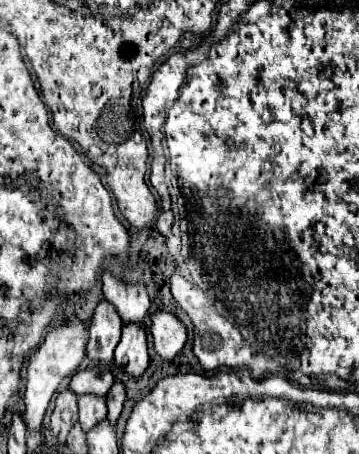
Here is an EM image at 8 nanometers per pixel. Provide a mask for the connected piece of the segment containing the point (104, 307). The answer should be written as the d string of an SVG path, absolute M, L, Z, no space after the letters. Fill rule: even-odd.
M102 301L96 307L88 333L90 341L86 345L86 355L92 361L112 361L114 349L122 335L122 321L110 303Z

